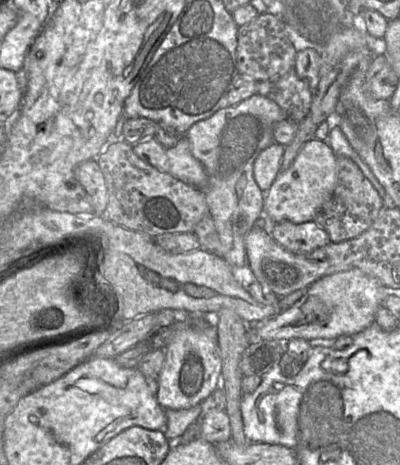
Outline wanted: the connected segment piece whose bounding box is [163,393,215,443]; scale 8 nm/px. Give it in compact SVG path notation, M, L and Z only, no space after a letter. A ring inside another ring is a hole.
M212 393L203 402L189 409L164 409L167 421L163 432L166 438L171 443L178 439L183 443L188 443L197 438L203 418L214 407L215 401Z

